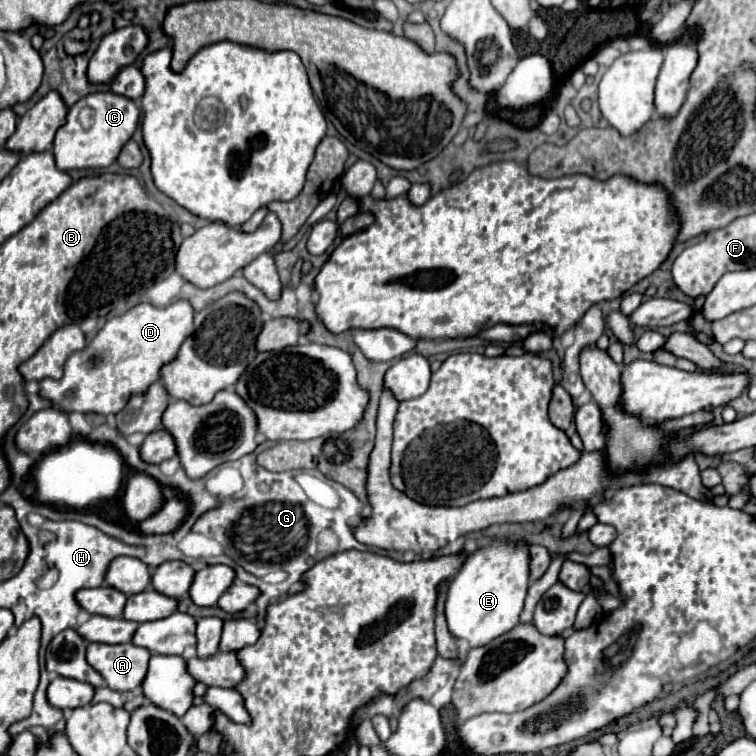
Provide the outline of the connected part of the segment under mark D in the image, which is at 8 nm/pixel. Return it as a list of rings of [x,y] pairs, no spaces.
[[[180,299],[174,301],[166,307],[154,307],[150,303],[140,303],[132,309],[128,309],[124,315],[112,317],[100,331],[98,335],[92,339],[90,345],[86,345],[82,351],[74,353],[66,365],[64,365],[64,375],[62,379],[42,379],[40,381],[40,391],[38,395],[42,399],[52,401],[52,407],[64,411],[64,413],[98,413],[98,415],[110,415],[110,413],[118,413],[124,409],[128,397],[132,393],[146,393],[146,389],[160,379],[160,367],[164,363],[170,363],[182,341],[194,331],[192,327],[192,317],[194,317],[194,309],[188,301]]]

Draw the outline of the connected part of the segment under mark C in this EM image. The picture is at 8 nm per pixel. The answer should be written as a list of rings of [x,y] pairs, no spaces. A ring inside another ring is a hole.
[[[92,93],[90,97],[84,97],[78,101],[78,105],[72,105],[66,115],[66,123],[58,127],[56,137],[54,137],[54,159],[56,167],[62,171],[72,171],[72,169],[104,169],[110,163],[116,161],[122,145],[132,137],[136,125],[138,125],[140,111],[134,105],[134,101],[114,95],[114,93]],[[86,107],[94,111],[94,123],[86,131],[80,127],[76,115],[78,109]]]

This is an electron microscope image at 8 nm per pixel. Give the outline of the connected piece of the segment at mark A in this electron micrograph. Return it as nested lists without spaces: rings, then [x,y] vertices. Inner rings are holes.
[[[90,643],[86,649],[86,659],[106,679],[110,689],[126,691],[142,683],[148,669],[150,651],[132,643]]]

